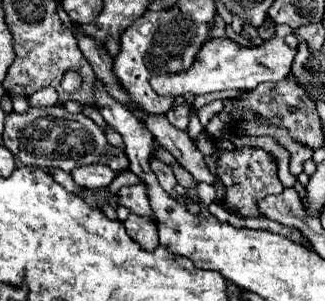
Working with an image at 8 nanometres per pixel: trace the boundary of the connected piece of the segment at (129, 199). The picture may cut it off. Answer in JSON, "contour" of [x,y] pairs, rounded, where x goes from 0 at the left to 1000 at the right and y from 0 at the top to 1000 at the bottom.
{"contour":[[[422,611],[422,618],[378,618],[366,638],[366,678],[385,684],[391,698],[403,698],[409,711],[440,711],[440,718],[471,718],[465,684],[458,684],[458,658],[446,645],[446,618]]]}

